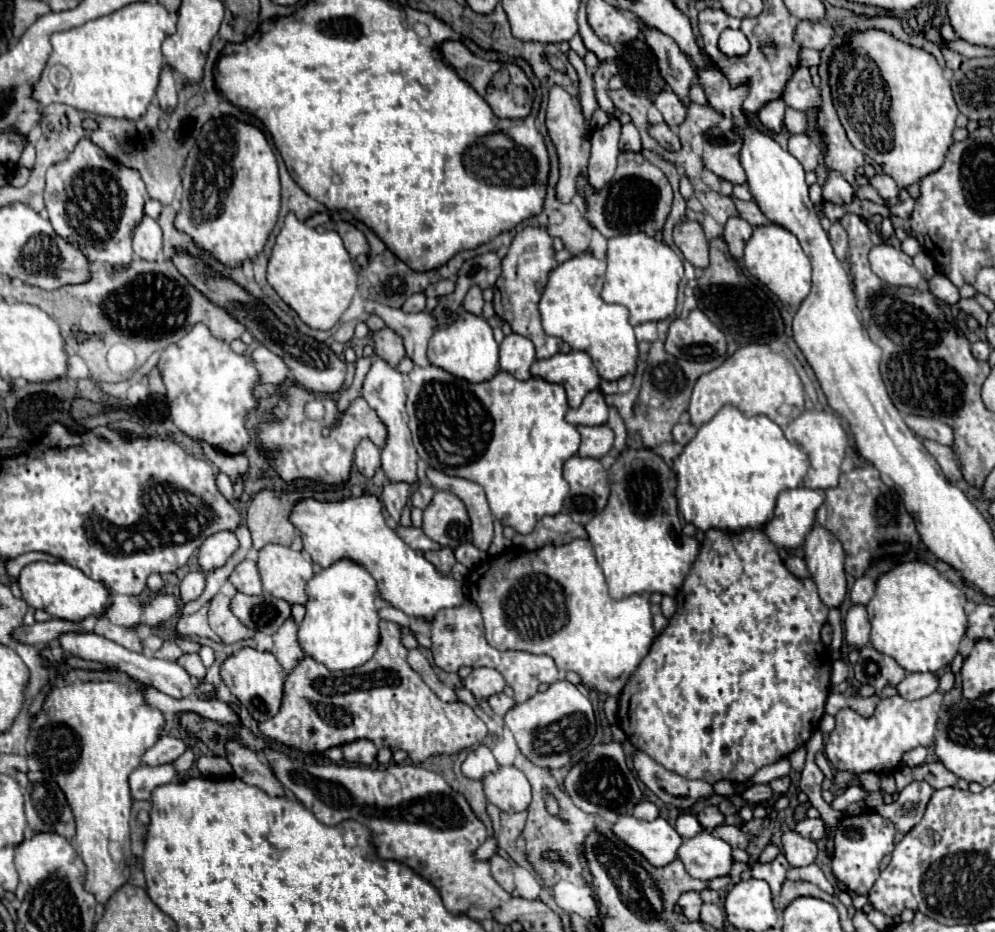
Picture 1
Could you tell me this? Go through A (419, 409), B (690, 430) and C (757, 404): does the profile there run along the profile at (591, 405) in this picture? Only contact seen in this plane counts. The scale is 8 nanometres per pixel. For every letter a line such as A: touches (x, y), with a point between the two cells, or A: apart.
A: touches (567, 420)
B: apart
C: apart

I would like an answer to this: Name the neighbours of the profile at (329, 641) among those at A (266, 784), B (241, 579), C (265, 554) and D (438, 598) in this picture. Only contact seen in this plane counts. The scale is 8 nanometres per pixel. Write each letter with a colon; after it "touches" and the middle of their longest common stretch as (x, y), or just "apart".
A: apart
B: apart
C: touches (306, 589)
D: touches (363, 567)

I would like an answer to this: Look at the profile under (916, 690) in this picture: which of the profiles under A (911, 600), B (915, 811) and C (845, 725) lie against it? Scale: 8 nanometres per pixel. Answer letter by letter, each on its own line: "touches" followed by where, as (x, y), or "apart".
A: touches (924, 672)
B: apart
C: touches (916, 699)

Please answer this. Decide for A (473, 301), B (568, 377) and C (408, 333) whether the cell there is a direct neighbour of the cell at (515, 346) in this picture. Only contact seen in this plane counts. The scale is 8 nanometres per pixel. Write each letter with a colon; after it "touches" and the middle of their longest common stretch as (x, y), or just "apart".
A: apart
B: touches (530, 368)
C: apart

